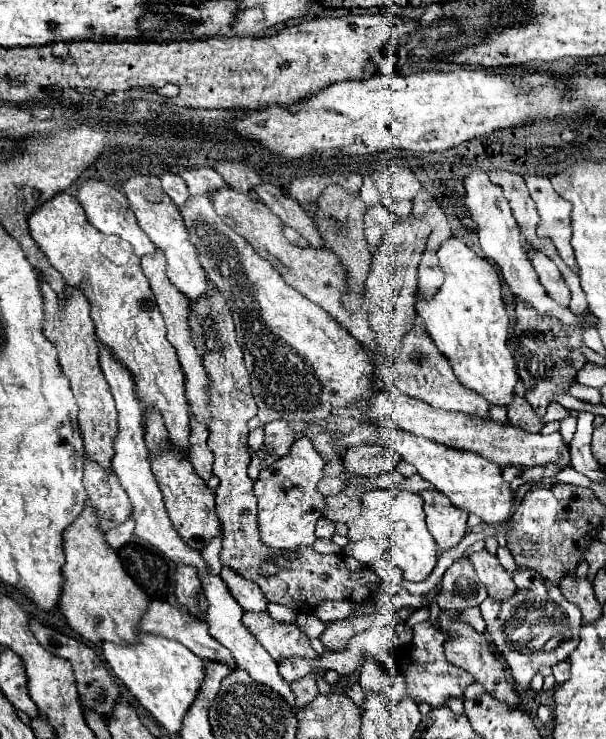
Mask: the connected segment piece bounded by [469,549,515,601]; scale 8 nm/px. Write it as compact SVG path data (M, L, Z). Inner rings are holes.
M485 549L481 553L471 553L469 561L473 563L479 579L485 583L487 593L499 601L505 601L515 593L515 583L505 571L505 567L499 563L497 555L487 553Z

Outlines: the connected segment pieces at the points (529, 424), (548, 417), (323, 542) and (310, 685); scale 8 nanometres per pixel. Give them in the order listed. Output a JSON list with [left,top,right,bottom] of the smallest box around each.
[[507,395,543,433],[545,403,569,421],[313,539,342,554],[291,671,319,707]]

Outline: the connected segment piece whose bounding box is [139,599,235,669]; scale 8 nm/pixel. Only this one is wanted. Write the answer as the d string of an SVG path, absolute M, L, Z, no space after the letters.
M159 599L149 601L149 607L147 607L147 611L143 613L143 617L141 617L141 621L139 621L139 629L141 629L143 633L155 633L155 635L163 635L163 637L181 641L185 647L189 647L191 651L195 651L195 655L199 655L199 657L203 657L203 659L215 659L215 661L229 663L231 669L235 667L233 657L231 657L231 651L225 649L223 645L219 645L219 643L209 635L205 621L193 617L191 613L179 611L177 607L173 607L173 605L167 603L167 601L159 601Z

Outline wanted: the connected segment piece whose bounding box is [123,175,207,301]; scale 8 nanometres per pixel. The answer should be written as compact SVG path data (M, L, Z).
M133 175L123 183L123 193L129 199L131 211L137 217L139 227L147 233L147 237L165 251L167 257L167 277L175 283L175 287L189 299L195 301L205 295L207 291L207 275L195 255L195 247L189 241L189 235L185 231L183 219L179 215L179 209L173 205L173 201L163 193L159 179L151 175Z

